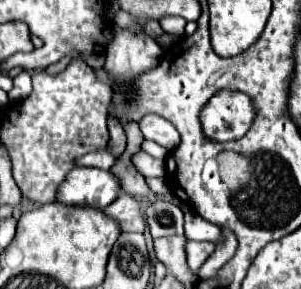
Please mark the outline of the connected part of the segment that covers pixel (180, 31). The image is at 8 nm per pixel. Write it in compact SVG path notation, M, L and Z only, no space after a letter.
M169 16L169 18L163 18L161 22L161 28L167 32L167 34L173 34L173 36L177 36L177 38L181 38L181 36L185 36L185 20L183 18L175 18L175 16Z

